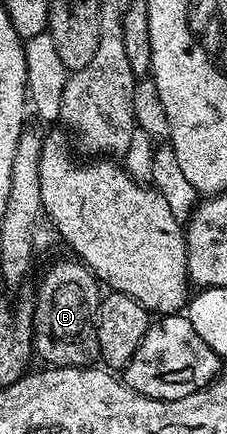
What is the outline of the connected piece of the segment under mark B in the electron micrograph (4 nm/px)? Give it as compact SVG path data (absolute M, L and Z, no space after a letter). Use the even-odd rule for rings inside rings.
M69 258L51 263L37 286L37 303L31 306L33 349L36 357L41 357L45 361L42 363L49 366L91 366L98 361L101 353L97 339L97 312L101 308L103 286L84 262Z

